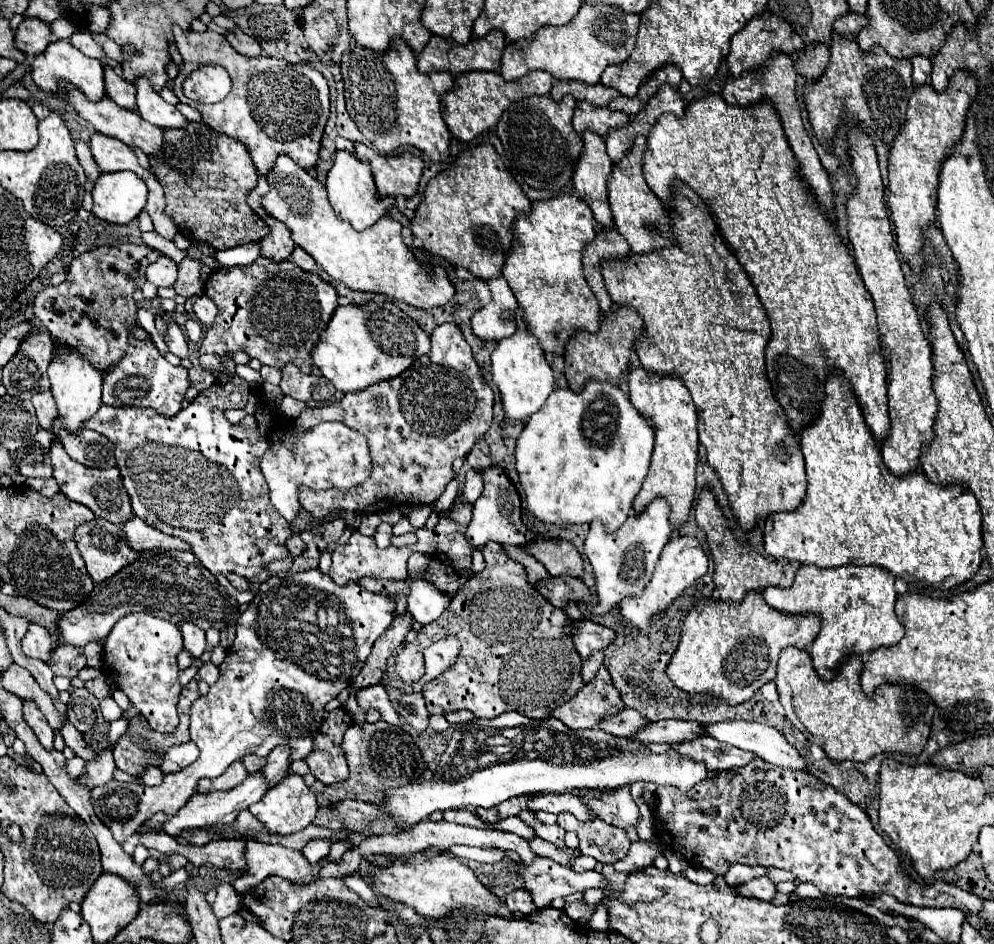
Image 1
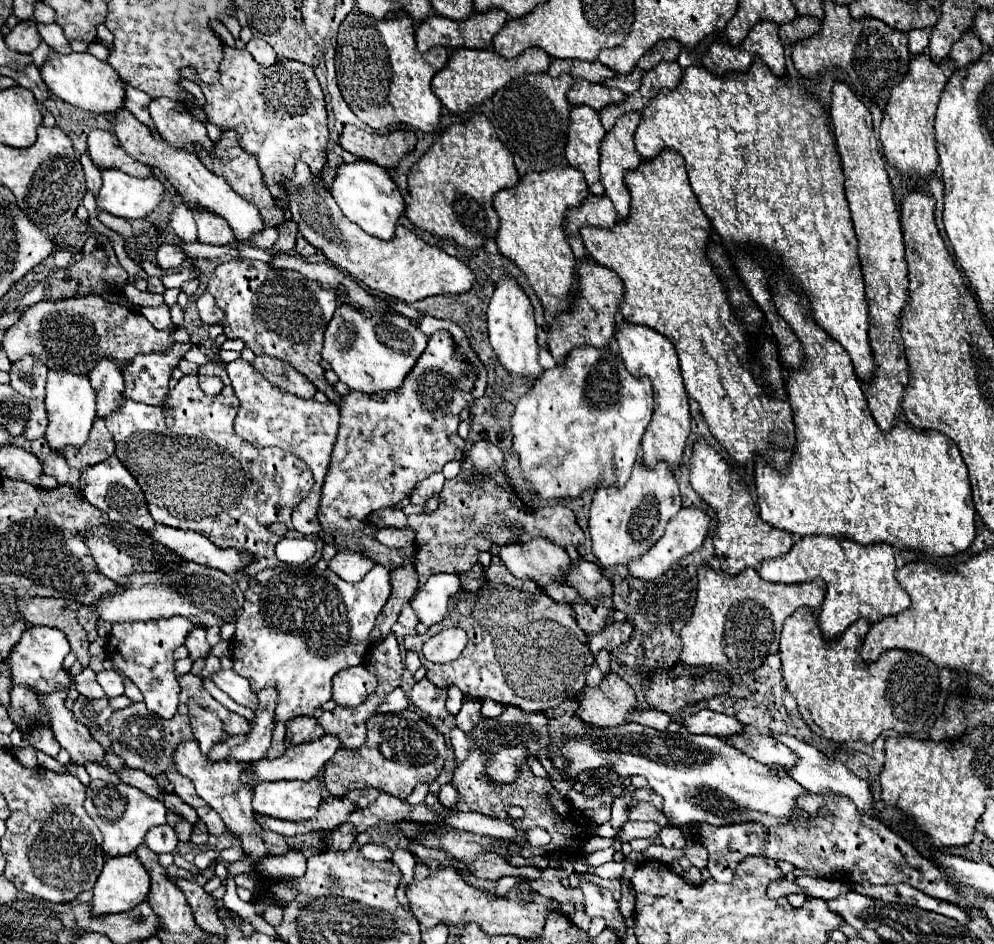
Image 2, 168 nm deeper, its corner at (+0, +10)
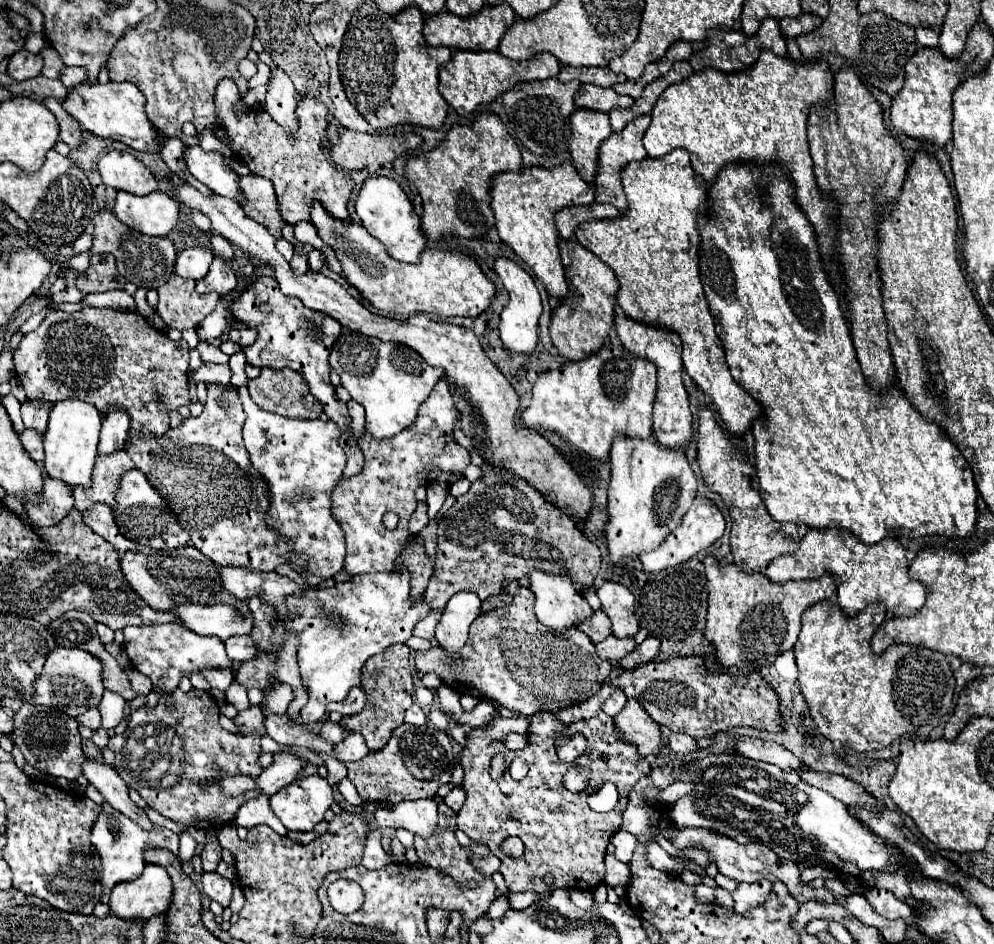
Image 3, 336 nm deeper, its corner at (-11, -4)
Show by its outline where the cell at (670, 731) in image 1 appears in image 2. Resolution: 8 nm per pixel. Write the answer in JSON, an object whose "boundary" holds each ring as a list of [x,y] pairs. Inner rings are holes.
{"boundary":[[[700,710],[696,714],[682,718],[682,726],[690,734],[710,734],[720,738],[742,732],[742,724],[736,718],[730,718],[726,714],[718,714],[712,710]]]}

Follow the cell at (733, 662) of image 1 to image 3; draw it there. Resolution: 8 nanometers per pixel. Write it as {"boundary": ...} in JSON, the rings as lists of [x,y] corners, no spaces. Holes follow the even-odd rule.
{"boundary":[[[711,554],[705,556],[705,574],[709,588],[709,610],[703,634],[715,644],[717,662],[721,666],[737,666],[745,674],[773,664],[781,652],[791,650],[801,630],[801,614],[815,602],[833,598],[837,588],[835,578],[829,574],[815,580],[771,582],[761,572],[747,574],[735,564],[719,562]]]}

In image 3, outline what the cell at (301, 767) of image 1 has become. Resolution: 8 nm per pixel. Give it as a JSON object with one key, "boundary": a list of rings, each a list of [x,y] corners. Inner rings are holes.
{"boundary":[[[351,732],[343,742],[339,742],[335,746],[335,754],[337,754],[337,760],[341,762],[351,762],[351,760],[361,760],[369,754],[369,748],[365,744],[365,738],[361,734],[355,734]]]}

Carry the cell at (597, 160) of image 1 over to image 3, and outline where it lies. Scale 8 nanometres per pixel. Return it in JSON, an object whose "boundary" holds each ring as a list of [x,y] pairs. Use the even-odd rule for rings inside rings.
{"boundary":[[[575,110],[569,118],[571,138],[569,152],[573,166],[589,184],[597,172],[597,152],[605,138],[611,136],[609,116],[597,110]]]}

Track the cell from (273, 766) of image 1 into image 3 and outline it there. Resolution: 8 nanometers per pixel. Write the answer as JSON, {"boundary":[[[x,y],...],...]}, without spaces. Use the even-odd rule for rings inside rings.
{"boundary":[[[325,720],[325,724],[321,726],[321,732],[319,732],[319,734],[321,734],[325,740],[333,742],[333,744],[341,742],[341,740],[347,736],[347,732],[341,728],[341,724],[331,722],[331,720]]]}

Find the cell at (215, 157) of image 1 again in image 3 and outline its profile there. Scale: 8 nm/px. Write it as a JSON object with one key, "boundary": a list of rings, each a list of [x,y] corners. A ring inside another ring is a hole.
{"boundary":[[[257,174],[241,176],[239,184],[245,194],[245,204],[243,204],[245,214],[255,222],[267,226],[267,230],[275,234],[275,238],[281,238],[281,228],[285,226],[285,220],[279,214],[273,184]]]}

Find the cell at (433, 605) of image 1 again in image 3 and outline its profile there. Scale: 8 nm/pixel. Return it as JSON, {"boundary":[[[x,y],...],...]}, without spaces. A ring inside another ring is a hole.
{"boundary":[[[457,592],[445,606],[445,612],[437,624],[435,638],[439,646],[445,648],[449,654],[457,654],[461,646],[467,642],[469,626],[475,622],[479,614],[481,614],[479,596],[471,592]]]}

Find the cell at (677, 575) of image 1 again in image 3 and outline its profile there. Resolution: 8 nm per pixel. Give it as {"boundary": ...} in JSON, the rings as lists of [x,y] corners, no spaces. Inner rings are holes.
{"boundary":[[[697,496],[689,508],[689,512],[683,516],[681,524],[667,536],[667,540],[663,540],[663,546],[657,546],[655,550],[649,550],[647,554],[641,554],[641,562],[647,574],[651,572],[659,572],[663,568],[671,568],[677,566],[681,562],[687,562],[689,558],[693,558],[695,554],[707,550],[717,538],[723,536],[725,530],[725,518],[723,512],[709,500],[703,496]]]}

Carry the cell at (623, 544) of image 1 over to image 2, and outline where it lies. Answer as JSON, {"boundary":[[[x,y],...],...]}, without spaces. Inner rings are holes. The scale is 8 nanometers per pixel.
{"boundary":[[[660,462],[654,470],[636,464],[630,480],[620,488],[598,488],[590,508],[590,542],[592,552],[602,568],[612,568],[628,564],[634,558],[644,556],[660,536],[664,536],[666,524],[680,512],[682,498],[678,492],[678,482],[670,468]]]}

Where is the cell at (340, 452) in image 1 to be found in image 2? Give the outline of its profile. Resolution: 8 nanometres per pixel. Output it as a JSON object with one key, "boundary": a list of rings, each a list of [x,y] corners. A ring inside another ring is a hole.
{"boundary":[[[238,358],[226,366],[228,376],[232,380],[234,392],[240,398],[240,412],[236,416],[236,434],[246,438],[258,448],[268,448],[268,446],[278,446],[300,460],[304,460],[314,476],[314,488],[312,492],[292,510],[292,522],[294,528],[302,534],[320,534],[322,526],[316,518],[318,514],[318,502],[320,502],[320,488],[324,482],[324,476],[330,468],[332,460],[332,450],[336,444],[338,436],[338,420],[340,412],[338,406],[332,402],[316,402],[316,400],[304,400],[298,396],[292,396],[290,392],[284,392],[276,388],[272,382],[268,382],[256,368],[252,368],[250,362],[244,358]]]}

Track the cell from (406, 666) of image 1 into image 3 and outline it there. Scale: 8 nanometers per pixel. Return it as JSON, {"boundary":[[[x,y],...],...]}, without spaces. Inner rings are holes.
{"boundary":[[[521,586],[511,606],[483,612],[475,620],[467,644],[457,654],[463,660],[461,666],[451,666],[453,656],[449,654],[447,664],[443,666],[441,662],[441,670],[451,668],[451,688],[455,692],[495,700],[523,716],[533,716],[539,710],[569,708],[599,692],[611,672],[611,664],[597,656],[593,642],[577,628],[561,634],[543,628],[535,618],[533,602],[531,590]]]}

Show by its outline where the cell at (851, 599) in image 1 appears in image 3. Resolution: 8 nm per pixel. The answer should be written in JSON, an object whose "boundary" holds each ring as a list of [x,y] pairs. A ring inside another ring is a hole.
{"boundary":[[[807,530],[807,534],[799,542],[799,550],[789,556],[775,558],[765,574],[773,582],[787,580],[805,580],[819,578],[823,574],[833,574],[837,582],[837,602],[849,614],[857,614],[863,606],[871,602],[881,602],[887,608],[889,616],[913,616],[923,604],[927,588],[921,582],[909,578],[905,550],[899,540],[883,538],[875,546],[861,544],[855,534],[847,534],[847,530]]]}

